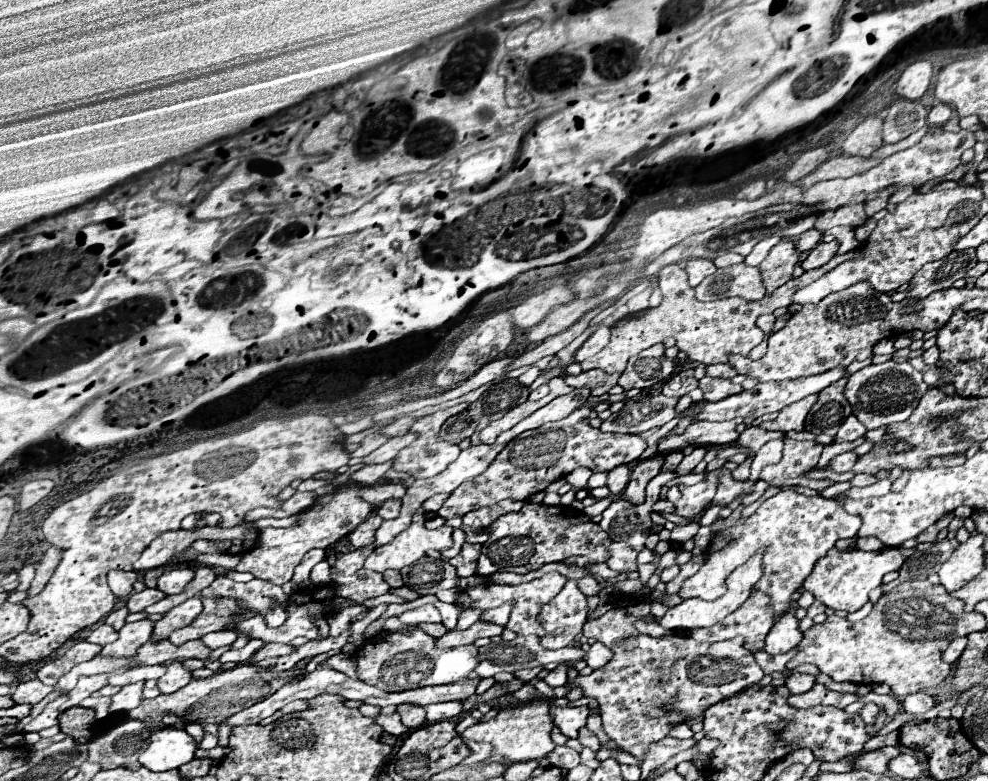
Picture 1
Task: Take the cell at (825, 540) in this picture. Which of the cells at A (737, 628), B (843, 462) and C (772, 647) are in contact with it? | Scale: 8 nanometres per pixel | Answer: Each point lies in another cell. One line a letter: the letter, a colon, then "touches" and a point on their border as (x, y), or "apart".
A: touches (769, 598)
B: apart
C: touches (785, 611)

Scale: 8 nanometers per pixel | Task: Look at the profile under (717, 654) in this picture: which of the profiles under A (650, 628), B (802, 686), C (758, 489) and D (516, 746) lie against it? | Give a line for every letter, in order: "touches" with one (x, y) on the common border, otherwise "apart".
A: touches (649, 635)
B: apart
C: apart
D: apart

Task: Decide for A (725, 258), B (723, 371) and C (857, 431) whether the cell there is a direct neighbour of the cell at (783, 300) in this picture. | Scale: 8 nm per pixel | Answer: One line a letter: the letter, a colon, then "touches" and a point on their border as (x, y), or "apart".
A: apart
B: touches (717, 363)
C: apart

